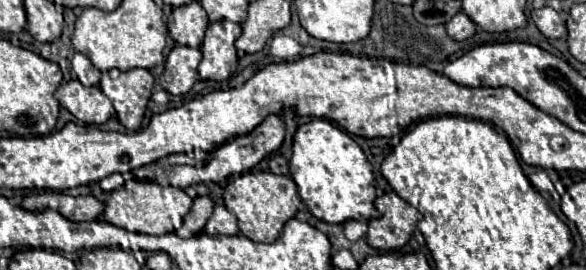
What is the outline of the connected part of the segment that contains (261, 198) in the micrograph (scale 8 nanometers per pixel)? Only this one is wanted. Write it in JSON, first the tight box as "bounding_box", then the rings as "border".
{"bounding_box":[224,171,300,243],"border":[[[250,171],[238,175],[224,187],[224,205],[232,215],[236,215],[238,229],[242,235],[246,235],[252,241],[274,243],[276,239],[280,239],[284,223],[298,213],[300,197],[292,177],[264,171]]]}

